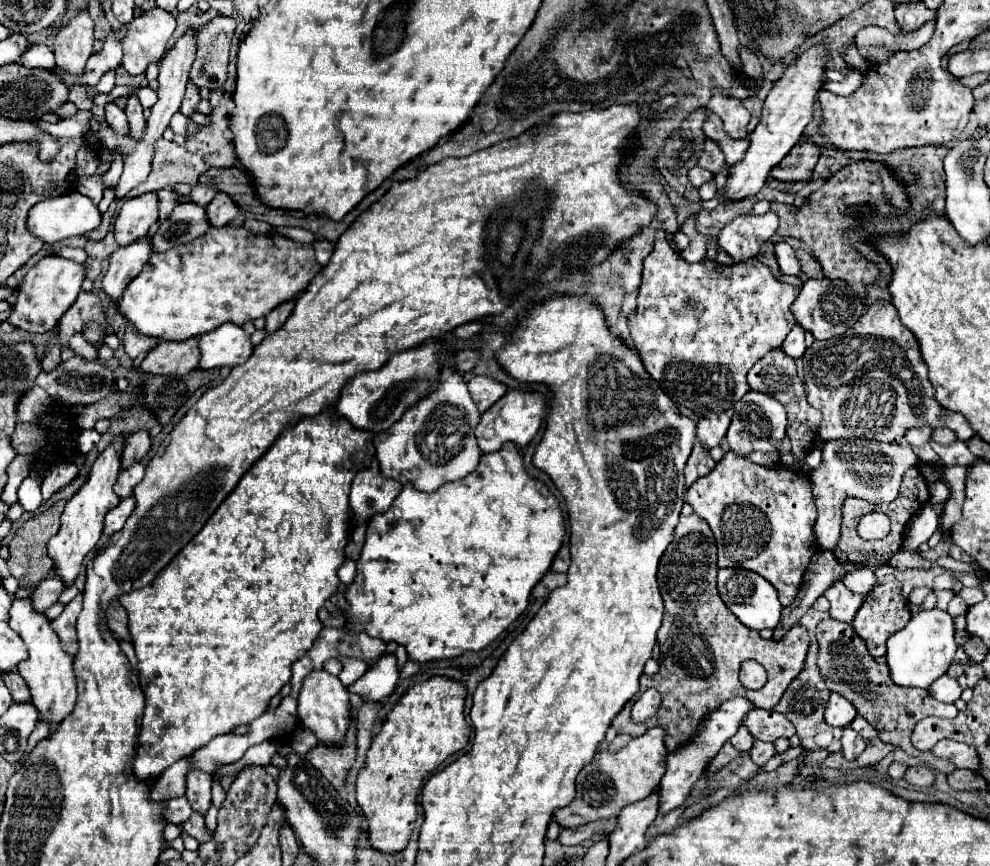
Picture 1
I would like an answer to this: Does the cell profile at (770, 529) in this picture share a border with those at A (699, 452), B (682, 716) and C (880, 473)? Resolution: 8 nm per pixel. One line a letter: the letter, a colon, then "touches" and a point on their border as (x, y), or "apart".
A: touches (701, 476)
B: touches (712, 534)
C: touches (816, 510)

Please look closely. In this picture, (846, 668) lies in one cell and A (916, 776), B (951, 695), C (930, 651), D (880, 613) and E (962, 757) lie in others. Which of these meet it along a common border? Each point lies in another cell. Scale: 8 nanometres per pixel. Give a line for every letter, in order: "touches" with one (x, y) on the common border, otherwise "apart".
A: touches (927, 766)
B: touches (939, 700)
C: touches (901, 684)
D: touches (864, 641)
E: touches (944, 758)

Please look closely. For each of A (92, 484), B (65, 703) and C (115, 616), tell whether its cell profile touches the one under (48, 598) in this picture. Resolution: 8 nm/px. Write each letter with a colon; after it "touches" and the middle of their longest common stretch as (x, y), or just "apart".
A: touches (63, 580)
B: touches (34, 607)
C: apart

